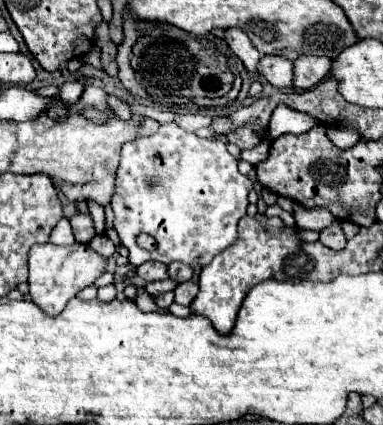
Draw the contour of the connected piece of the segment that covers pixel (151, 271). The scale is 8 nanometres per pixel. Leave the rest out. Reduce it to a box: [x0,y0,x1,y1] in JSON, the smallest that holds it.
[136,260,168,282]

